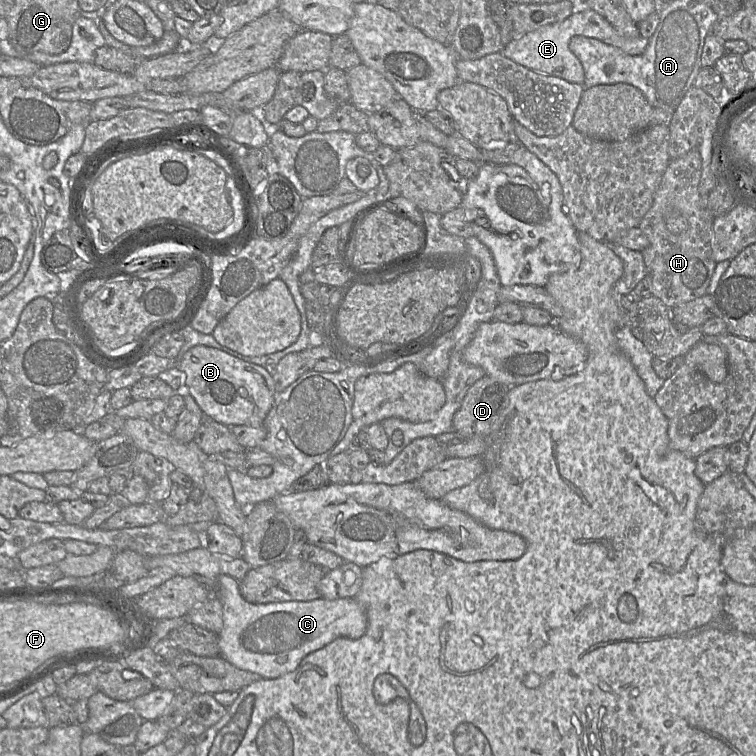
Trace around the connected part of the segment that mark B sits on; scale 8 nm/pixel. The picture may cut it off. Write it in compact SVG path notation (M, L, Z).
M196 345L184 354L178 354L178 367L185 373L186 382L183 389L175 393L183 397L190 394L202 412L209 418L226 426L248 425L259 427L273 408L276 389L272 375L263 367L236 358L219 349Z

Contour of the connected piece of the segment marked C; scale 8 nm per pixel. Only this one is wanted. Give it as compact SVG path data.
M229 575L218 577L213 596L220 600L223 607L223 628L218 634L220 656L237 668L260 675L260 679L278 678L292 672L307 655L323 648L336 638L358 639L367 629L366 612L354 597L255 604L242 597L239 581Z

